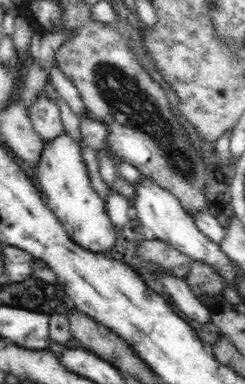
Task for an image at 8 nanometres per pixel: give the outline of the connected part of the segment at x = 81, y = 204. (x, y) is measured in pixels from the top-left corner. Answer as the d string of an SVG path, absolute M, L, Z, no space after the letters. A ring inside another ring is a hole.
M67 131L43 143L35 173L47 194L49 209L63 223L65 231L75 243L93 252L106 254L113 250L117 230L108 217L103 199L91 185L92 179L83 161L79 143Z

